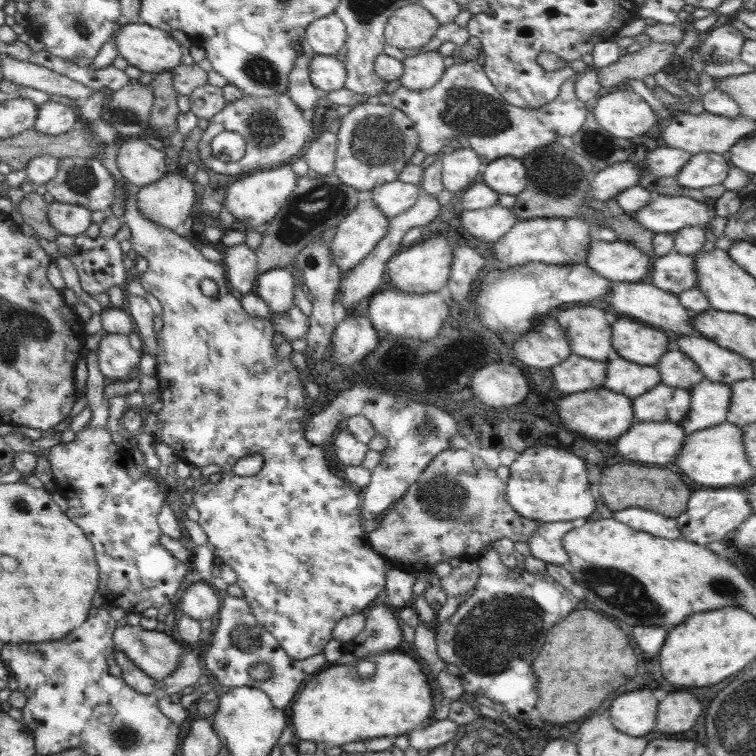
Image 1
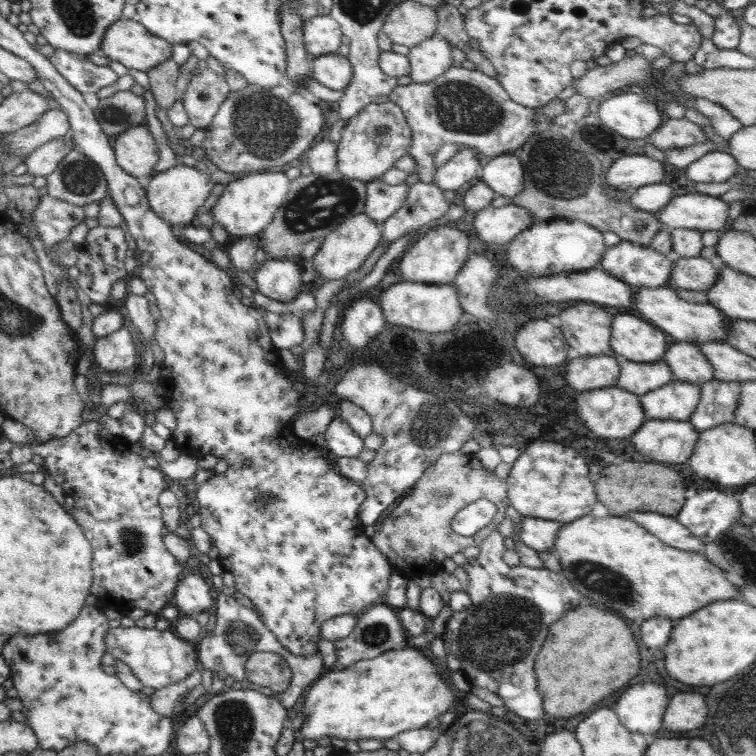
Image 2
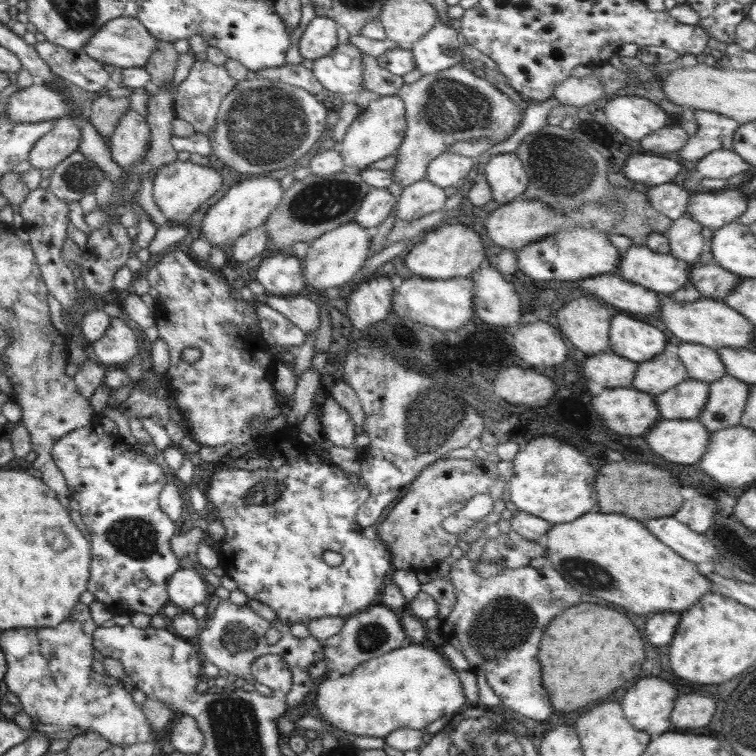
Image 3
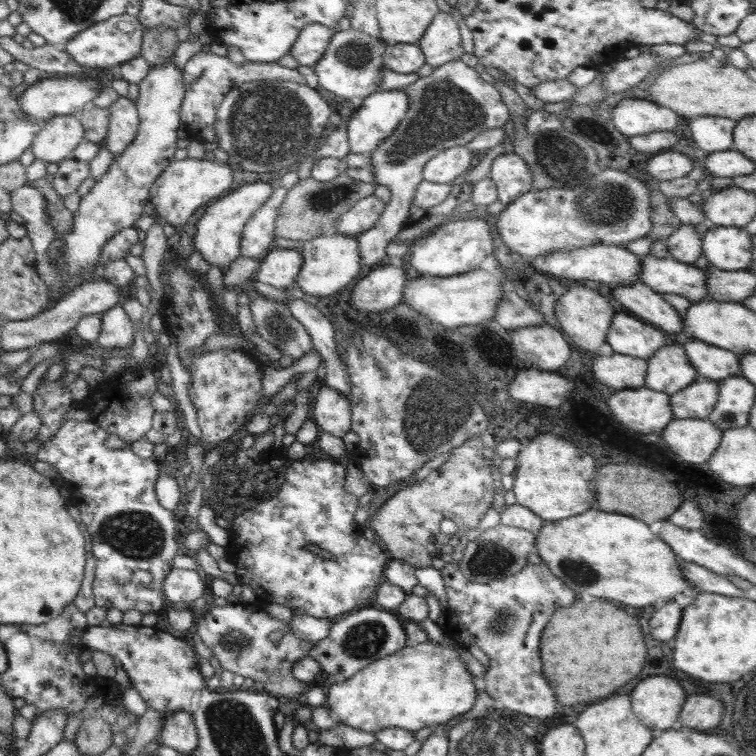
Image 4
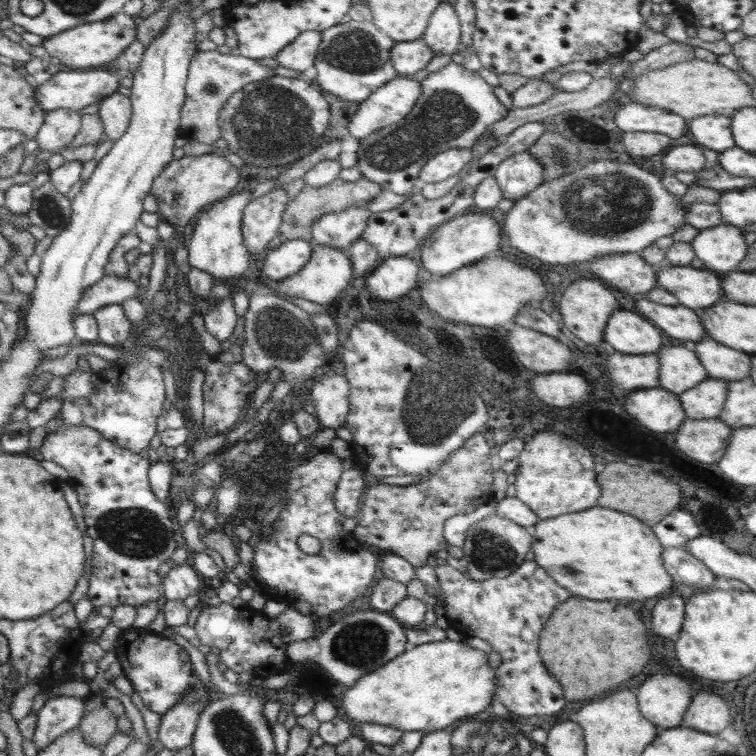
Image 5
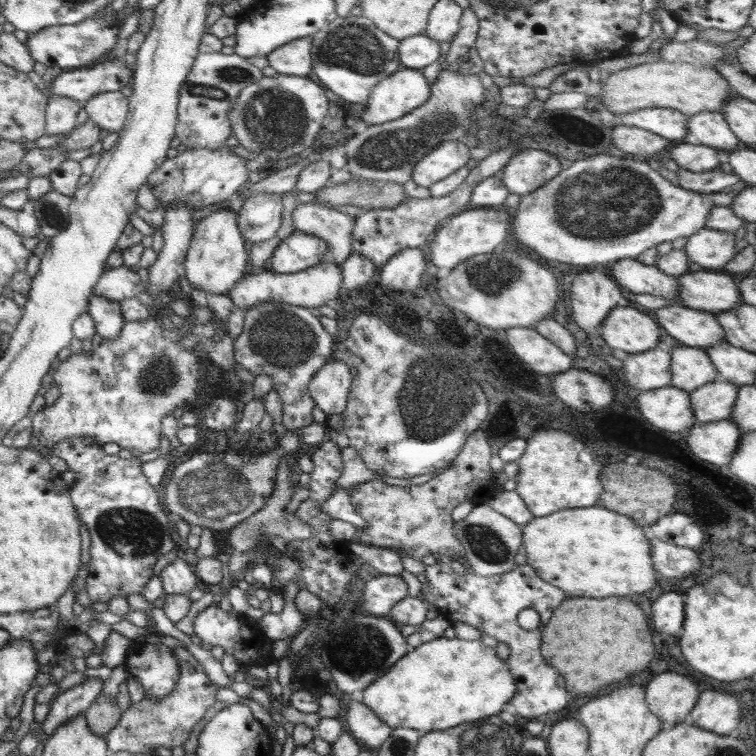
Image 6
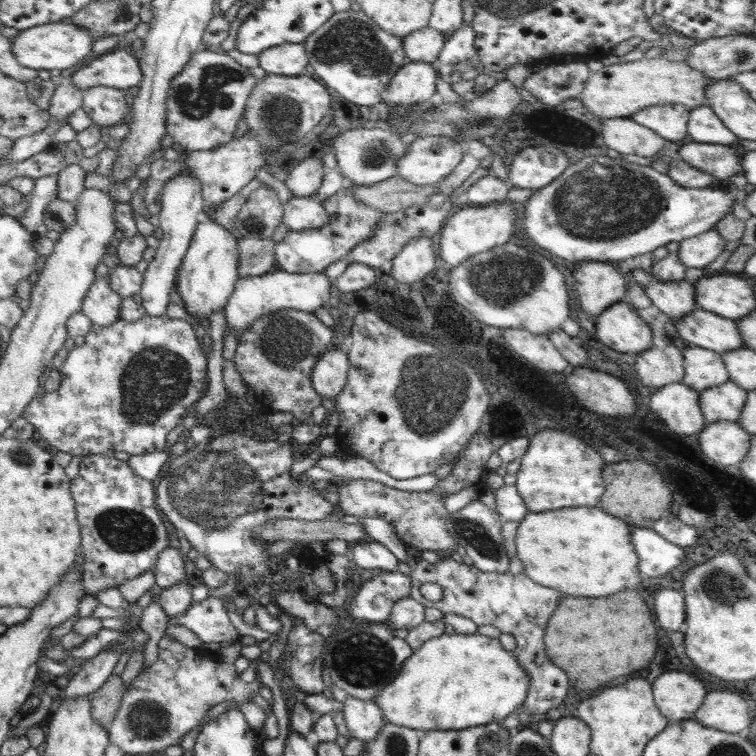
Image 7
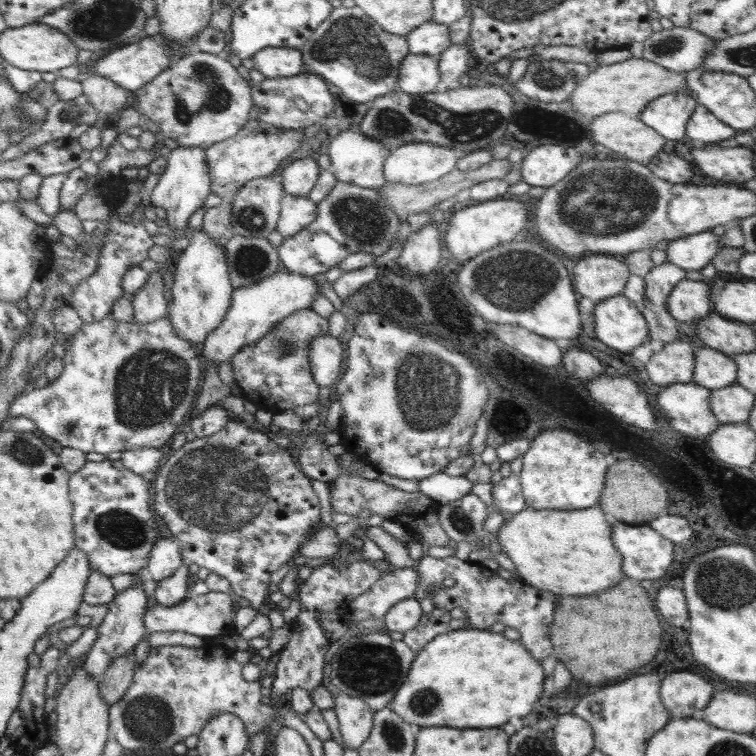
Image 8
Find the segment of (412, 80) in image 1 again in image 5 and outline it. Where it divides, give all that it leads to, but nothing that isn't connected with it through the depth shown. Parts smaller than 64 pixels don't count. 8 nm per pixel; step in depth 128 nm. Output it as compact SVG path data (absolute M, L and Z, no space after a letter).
M440 1L422 39L433 50L433 56L452 56L458 50L460 37L461 24L455 9L448 2Z

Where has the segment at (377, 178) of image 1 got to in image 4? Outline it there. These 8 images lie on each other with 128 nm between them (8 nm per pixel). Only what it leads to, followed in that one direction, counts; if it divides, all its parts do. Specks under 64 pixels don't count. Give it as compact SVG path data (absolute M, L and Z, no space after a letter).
M403 89L376 90L364 98L356 110L348 115L347 137L349 147L354 154L371 154L379 144L391 135L409 109L408 95Z

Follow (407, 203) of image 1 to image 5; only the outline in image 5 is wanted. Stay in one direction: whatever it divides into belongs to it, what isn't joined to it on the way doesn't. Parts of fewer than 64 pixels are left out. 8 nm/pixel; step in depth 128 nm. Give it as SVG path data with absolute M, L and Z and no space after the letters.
M354 206L324 214L311 224L311 241L348 250L351 244L361 238L370 216L372 213L367 206Z

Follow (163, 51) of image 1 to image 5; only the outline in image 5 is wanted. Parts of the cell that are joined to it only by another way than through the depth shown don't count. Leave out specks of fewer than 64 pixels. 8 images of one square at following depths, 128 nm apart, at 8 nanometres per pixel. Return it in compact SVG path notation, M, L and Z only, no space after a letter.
M119 13L104 20L86 23L45 38L42 48L62 65L78 68L100 68L118 58L137 39L137 25L129 15Z

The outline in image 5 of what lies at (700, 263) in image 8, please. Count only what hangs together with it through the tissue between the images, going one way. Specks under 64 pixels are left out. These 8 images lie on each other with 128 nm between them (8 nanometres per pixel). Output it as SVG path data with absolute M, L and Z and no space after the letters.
M728 223L699 231L691 241L695 257L713 272L734 271L746 256L748 245L742 229Z

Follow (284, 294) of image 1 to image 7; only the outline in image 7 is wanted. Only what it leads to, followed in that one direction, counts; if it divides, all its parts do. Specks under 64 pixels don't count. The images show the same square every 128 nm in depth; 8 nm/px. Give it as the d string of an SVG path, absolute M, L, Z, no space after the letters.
M340 189L322 203L328 213L328 219L330 219L328 220L329 225L291 231L280 242L277 242L274 249L277 270L292 274L322 273L327 266L345 258L355 246L373 236L378 221L382 219L382 212L355 199L355 196L346 189Z

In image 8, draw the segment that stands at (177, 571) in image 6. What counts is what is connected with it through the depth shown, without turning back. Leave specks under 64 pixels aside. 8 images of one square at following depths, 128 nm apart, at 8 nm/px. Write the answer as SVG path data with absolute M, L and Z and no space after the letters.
M161 536L150 552L146 570L158 582L172 576L181 564L182 556L179 544L170 537Z

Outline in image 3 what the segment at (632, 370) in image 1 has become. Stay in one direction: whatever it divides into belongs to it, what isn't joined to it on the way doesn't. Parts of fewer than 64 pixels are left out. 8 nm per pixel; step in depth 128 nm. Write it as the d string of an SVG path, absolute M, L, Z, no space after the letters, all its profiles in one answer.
M669 347L653 359L638 363L631 386L654 396L678 386L687 378L688 373L676 349Z

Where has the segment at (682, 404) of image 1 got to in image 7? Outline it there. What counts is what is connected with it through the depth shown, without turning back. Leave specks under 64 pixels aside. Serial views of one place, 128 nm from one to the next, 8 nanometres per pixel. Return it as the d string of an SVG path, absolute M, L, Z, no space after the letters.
M732 381L700 391L698 402L705 423L737 422L746 397L747 391Z

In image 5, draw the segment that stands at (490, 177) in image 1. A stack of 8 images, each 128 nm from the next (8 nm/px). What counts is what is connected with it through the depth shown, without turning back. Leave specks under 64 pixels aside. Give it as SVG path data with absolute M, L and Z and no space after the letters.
M524 151L505 158L497 167L494 177L503 198L517 201L545 182L544 167L532 153Z

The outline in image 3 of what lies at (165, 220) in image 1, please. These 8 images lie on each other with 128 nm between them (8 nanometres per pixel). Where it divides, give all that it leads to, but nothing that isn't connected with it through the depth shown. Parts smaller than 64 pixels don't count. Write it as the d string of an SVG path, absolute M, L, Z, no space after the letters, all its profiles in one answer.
M176 159L174 162L165 163L157 170L153 182L153 198L158 210L168 222L182 223L192 217L199 206L208 198L212 198L218 190L223 188L223 183L228 182L216 167L194 164L191 161Z

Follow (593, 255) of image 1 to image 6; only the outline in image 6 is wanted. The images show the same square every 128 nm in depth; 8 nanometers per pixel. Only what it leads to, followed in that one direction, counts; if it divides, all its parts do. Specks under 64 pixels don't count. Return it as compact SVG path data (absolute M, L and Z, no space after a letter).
M687 271L677 278L679 300L688 308L722 314L741 305L743 298L736 279L714 271Z

